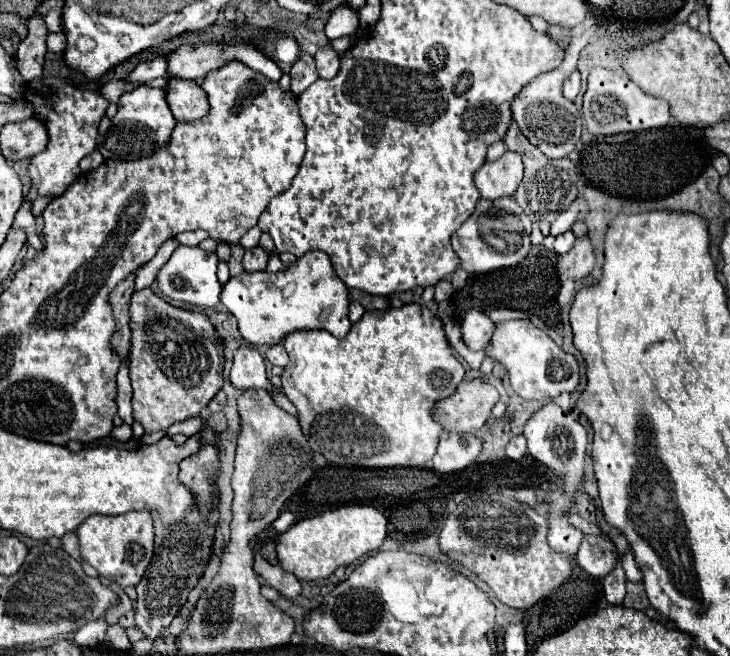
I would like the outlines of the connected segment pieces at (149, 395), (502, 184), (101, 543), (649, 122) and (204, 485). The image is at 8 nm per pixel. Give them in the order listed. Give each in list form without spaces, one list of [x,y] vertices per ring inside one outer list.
[[[151,287],[133,291],[129,303],[131,317],[131,363],[129,377],[133,385],[133,419],[139,421],[145,431],[167,429],[177,421],[199,415],[207,403],[223,387],[223,337],[215,331],[213,323],[203,311],[189,311],[169,305],[157,297]]]
[[[505,151],[497,161],[485,161],[473,175],[483,199],[513,195],[523,179],[523,161],[515,151]]]
[[[133,511],[125,515],[91,515],[77,527],[81,559],[93,565],[99,575],[109,577],[119,587],[137,585],[151,561],[153,553],[153,521],[147,511]]]
[[[595,67],[589,73],[581,111],[587,123],[587,129],[593,135],[615,135],[615,133],[645,131],[645,129],[663,129],[671,121],[669,105],[663,99],[643,93],[641,87],[633,83],[629,77],[603,69],[603,67]]]
[[[203,445],[197,455],[191,455],[181,461],[179,481],[183,481],[197,497],[197,503],[203,513],[211,509],[213,489],[209,477],[219,471],[219,449],[213,445]]]

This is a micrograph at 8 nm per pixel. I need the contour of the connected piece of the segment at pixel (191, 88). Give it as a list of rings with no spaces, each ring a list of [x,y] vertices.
[[[167,79],[167,103],[177,121],[193,123],[209,113],[209,101],[205,91],[195,81]]]

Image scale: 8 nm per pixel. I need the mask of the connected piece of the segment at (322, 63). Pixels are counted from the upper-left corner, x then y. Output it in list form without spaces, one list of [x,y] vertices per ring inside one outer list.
[[[325,45],[323,49],[317,51],[315,63],[317,63],[317,73],[321,79],[331,79],[333,75],[337,75],[339,57],[341,57],[341,53],[337,53],[331,45]]]

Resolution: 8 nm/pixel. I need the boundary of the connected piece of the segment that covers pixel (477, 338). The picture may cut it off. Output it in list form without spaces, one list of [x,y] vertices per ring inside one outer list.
[[[471,309],[463,319],[463,339],[473,351],[483,351],[495,331],[495,323],[483,311]]]

